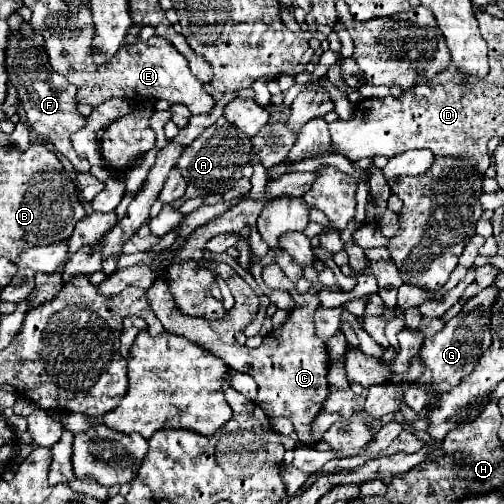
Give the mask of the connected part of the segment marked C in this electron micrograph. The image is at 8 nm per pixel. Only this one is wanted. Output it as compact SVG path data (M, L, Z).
M157 277L153 281L153 285L149 289L145 289L145 297L147 297L153 313L163 323L165 331L187 337L189 341L197 343L211 355L217 355L221 361L225 361L225 365L231 371L251 375L259 385L257 405L269 417L277 417L277 415L289 417L291 423L295 425L295 433L299 435L299 441L309 443L311 441L311 423L313 423L315 415L319 413L323 401L329 395L329 385L327 385L329 357L327 357L325 343L315 335L315 327L313 327L313 313L319 305L319 297L311 289L305 291L305 295L299 295L295 285L289 283L287 277L285 277L285 289L291 291L295 297L295 307L291 309L287 323L285 323L285 349L263 349L263 347L249 349L249 347L237 345L235 331L229 329L231 317L205 319L205 317L185 315L175 305L173 293L171 293L171 283L165 281L163 277Z

